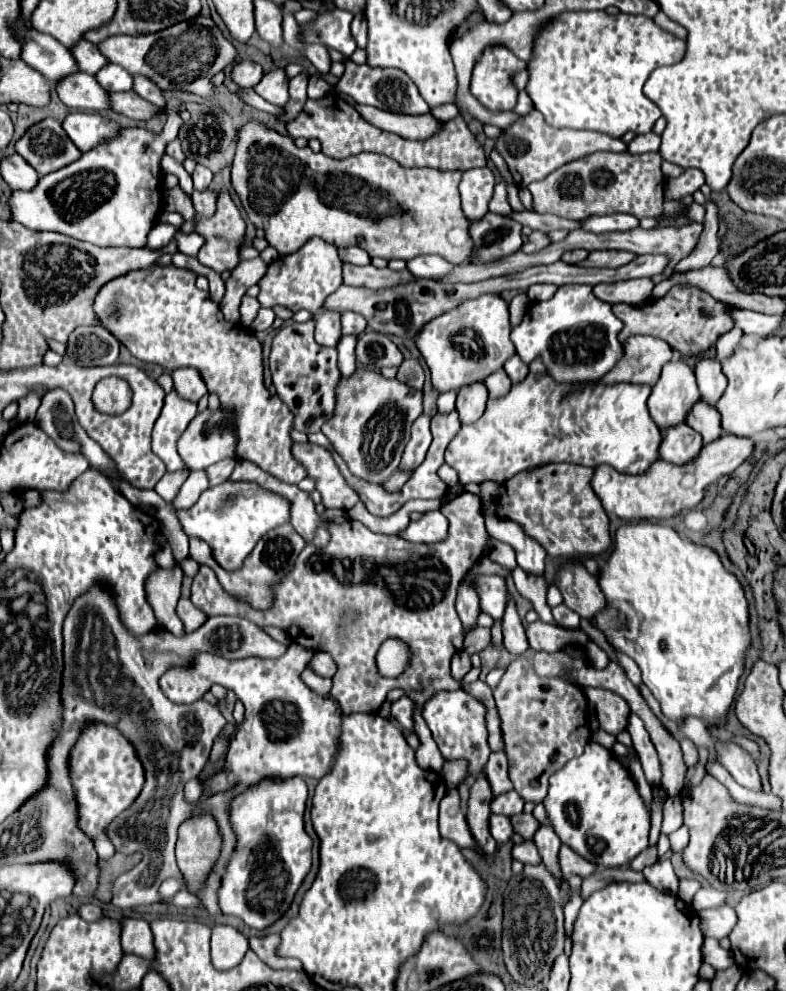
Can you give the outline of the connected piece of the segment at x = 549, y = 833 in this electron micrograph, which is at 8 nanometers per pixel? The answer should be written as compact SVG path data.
M543 824L543 826L537 830L533 842L537 844L539 854L541 854L541 858L543 858L543 864L547 866L547 870L549 870L555 878L563 880L563 872L559 872L559 850L561 850L561 842L559 842L559 836L555 834L555 830L553 830L549 824Z

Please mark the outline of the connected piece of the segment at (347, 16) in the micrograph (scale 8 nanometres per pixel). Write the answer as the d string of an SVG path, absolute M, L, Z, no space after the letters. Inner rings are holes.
M333 10L333 12L319 12L319 18L311 26L303 26L303 38L305 42L311 42L311 28L315 28L317 40L325 46L331 46L339 50L345 56L351 56L357 48L357 42L351 36L349 24L353 20L353 14L347 10Z

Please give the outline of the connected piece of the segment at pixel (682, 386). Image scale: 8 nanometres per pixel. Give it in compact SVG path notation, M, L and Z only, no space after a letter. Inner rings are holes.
M667 362L649 396L649 412L659 430L687 420L687 410L701 400L695 372L683 362Z

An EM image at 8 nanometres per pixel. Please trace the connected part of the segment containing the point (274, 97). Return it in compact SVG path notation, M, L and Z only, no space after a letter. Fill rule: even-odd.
M277 68L273 72L267 72L263 76L263 80L255 86L255 92L259 96L263 96L267 102L271 104L277 104L277 106L285 106L287 100L289 100L289 94L287 94L287 84L289 84L289 78L283 74L283 68Z

